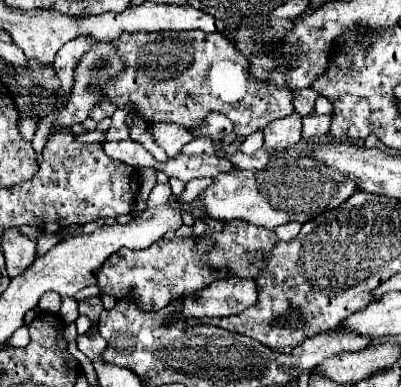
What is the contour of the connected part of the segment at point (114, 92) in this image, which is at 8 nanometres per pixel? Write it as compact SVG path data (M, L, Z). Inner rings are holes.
M160 31L160 33L138 33L138 35L122 35L118 43L118 51L122 51L122 57L126 59L126 71L118 75L110 87L106 87L104 99L114 99L118 107L130 103L134 105L134 111L138 111L142 117L146 117L148 123L158 123L158 121L172 121L178 123L186 129L200 127L204 119L216 111L226 115L234 123L232 131L232 141L238 135L250 135L256 129L264 129L270 121L282 119L286 115L292 115L294 107L294 95L292 91L282 91L276 87L270 87L270 83L254 83L248 73L248 61L244 55L238 53L236 45L224 37L222 33L208 33L208 39L176 39L178 33L170 31Z

